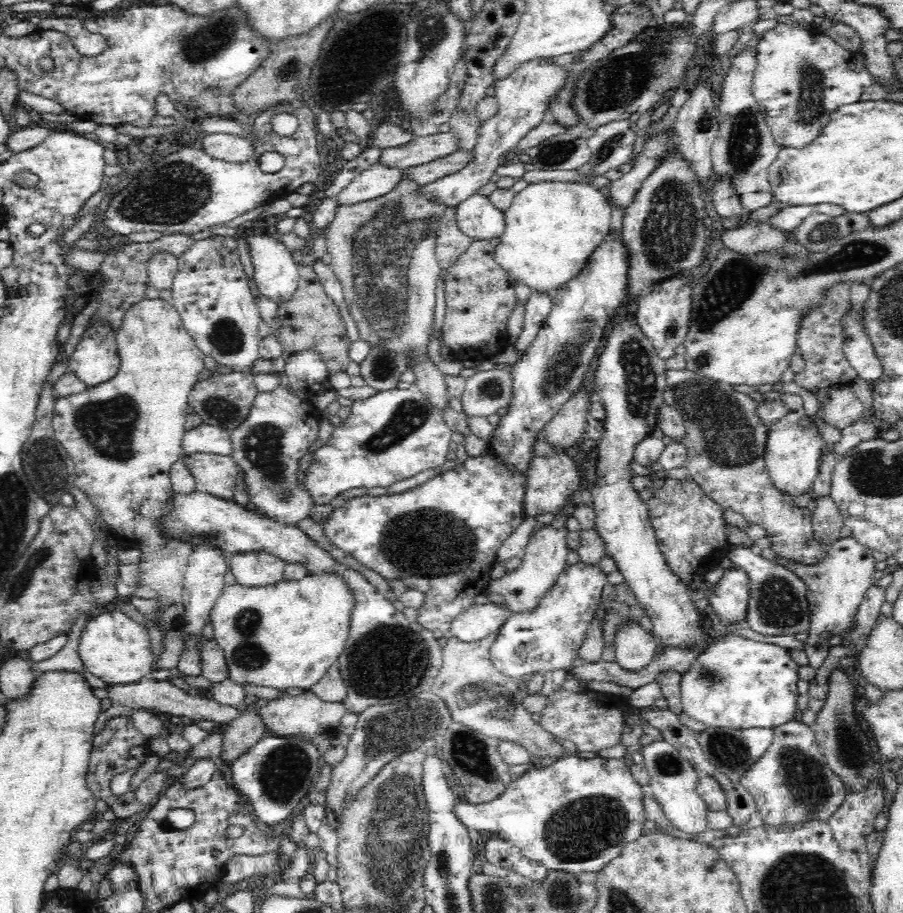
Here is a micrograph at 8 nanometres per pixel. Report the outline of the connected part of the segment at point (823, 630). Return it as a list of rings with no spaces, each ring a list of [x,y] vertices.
[[[852,536],[838,539],[826,550],[824,560],[812,566],[774,554],[774,560],[778,564],[800,576],[808,587],[806,594],[810,604],[811,624],[806,645],[830,648],[828,642],[831,638],[841,636],[850,626],[854,626],[854,615],[863,601],[864,594],[874,584],[872,576],[876,572],[876,560],[873,554],[870,548],[857,542]]]

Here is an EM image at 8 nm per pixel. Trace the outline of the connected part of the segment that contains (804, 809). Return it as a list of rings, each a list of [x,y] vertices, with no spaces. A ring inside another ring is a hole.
[[[793,719],[787,724],[773,729],[774,740],[768,748],[768,752],[752,766],[738,780],[752,793],[758,805],[764,824],[777,825],[778,823],[802,822],[806,819],[827,819],[844,800],[847,787],[838,774],[835,774],[828,766],[825,756],[817,745],[815,733],[811,726],[802,720]]]

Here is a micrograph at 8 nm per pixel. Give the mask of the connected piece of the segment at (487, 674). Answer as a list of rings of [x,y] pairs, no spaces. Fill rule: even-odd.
[[[499,630],[488,634],[480,642],[468,645],[448,636],[446,645],[442,648],[443,662],[430,690],[446,701],[454,722],[462,723],[490,738],[522,746],[534,763],[538,763],[542,758],[560,760],[573,754],[568,748],[564,748],[560,737],[549,733],[542,725],[532,720],[531,712],[523,703],[526,692],[518,688],[514,678],[501,673],[493,665],[489,650],[498,636]]]

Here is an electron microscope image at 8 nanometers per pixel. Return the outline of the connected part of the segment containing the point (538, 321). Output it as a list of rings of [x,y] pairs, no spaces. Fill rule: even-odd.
[[[532,291],[525,303],[525,314],[522,332],[518,336],[516,343],[513,345],[513,351],[519,351],[522,355],[526,348],[530,346],[533,338],[542,328],[545,318],[550,314],[554,301],[552,293]]]

